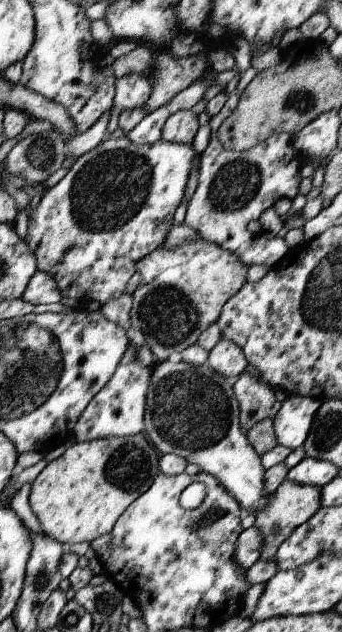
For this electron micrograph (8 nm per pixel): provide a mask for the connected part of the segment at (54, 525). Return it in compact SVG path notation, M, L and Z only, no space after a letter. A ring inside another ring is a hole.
M145 433L75 442L60 457L47 463L32 482L29 504L41 523L41 531L65 546L82 541L90 543L98 536L106 536L128 506L150 489L161 471L158 459L156 447Z

